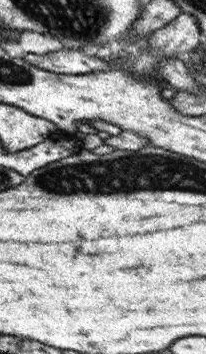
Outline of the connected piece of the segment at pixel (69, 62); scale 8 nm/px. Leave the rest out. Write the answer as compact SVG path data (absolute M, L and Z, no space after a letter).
M72 48L44 53L44 55L26 53L21 58L34 67L63 75L85 75L93 72L106 72L111 69L103 59L88 57L81 50Z

